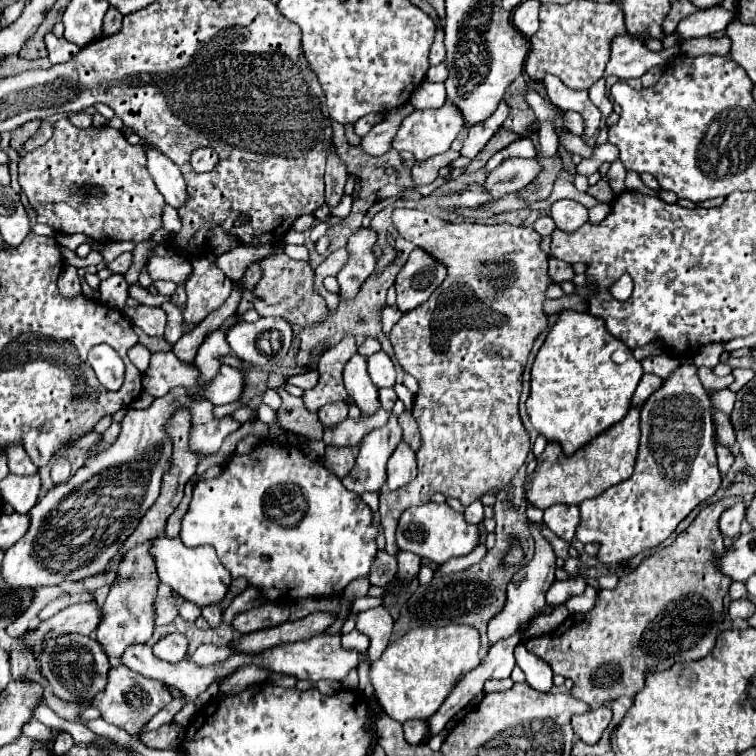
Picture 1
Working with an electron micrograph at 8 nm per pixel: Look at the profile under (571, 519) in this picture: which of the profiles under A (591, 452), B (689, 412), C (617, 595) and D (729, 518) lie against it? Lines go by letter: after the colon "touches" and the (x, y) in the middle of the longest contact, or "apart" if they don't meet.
A: touches (561, 503)
B: touches (579, 520)
C: apart
D: apart

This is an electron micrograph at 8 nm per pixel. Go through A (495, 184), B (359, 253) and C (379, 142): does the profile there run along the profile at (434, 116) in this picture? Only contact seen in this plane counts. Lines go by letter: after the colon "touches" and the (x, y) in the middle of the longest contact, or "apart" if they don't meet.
A: apart
B: apart
C: touches (398, 128)

